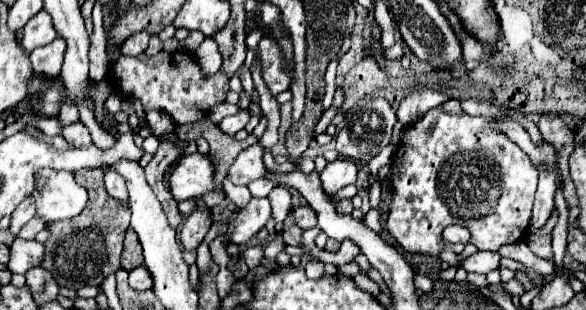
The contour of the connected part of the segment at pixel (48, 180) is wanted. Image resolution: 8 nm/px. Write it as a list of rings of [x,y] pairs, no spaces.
[[[41,169],[35,179],[37,187],[33,197],[37,203],[37,217],[45,223],[73,219],[85,209],[87,191],[75,183],[73,173]]]

